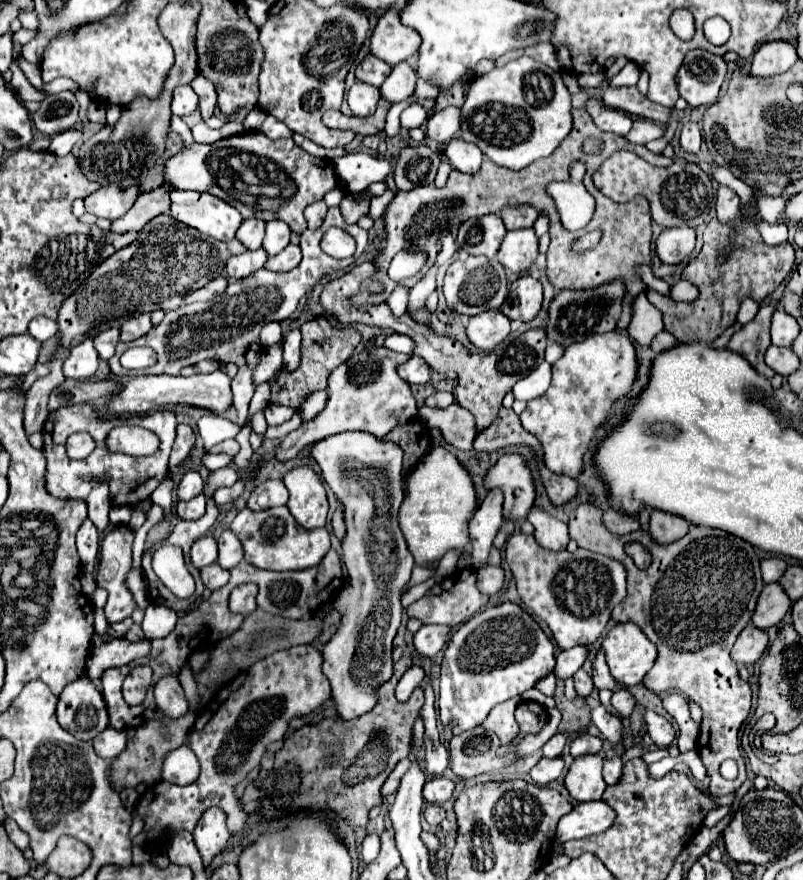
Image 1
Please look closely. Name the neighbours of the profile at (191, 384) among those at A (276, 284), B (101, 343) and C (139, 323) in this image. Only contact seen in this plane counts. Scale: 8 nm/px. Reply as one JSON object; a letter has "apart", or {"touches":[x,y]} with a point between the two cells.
{"A":{"touches":[150,374]},"B":"apart","C":"apart"}

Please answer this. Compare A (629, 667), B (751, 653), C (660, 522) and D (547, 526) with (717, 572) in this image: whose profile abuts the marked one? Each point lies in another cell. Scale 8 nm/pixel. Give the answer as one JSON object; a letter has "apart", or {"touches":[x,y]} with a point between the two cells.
{"A":{"touches":[648,639]},"B":{"touches":[734,644]},"C":{"touches":[671,541]},"D":{"touches":[567,531]}}

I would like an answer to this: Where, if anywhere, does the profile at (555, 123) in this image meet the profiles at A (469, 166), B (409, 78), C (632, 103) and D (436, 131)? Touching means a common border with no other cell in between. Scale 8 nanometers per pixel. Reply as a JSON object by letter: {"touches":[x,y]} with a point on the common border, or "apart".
{"A":{"touches":[472,143]},"B":"apart","C":"apart","D":{"touches":[459,121]}}

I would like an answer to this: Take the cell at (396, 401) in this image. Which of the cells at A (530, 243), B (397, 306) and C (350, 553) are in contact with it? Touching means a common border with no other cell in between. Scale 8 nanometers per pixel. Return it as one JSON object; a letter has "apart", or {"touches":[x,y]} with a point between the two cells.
{"A":"apart","B":"apart","C":{"touches":[345,431]}}

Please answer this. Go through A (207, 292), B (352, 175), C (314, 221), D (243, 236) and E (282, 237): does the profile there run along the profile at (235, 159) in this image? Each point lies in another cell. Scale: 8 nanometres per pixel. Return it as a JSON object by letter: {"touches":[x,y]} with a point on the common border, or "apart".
{"A":"apart","B":{"touches":[336,174]},"C":{"touches":[306,207]},"D":{"touches":[255,216]},"E":{"touches":[282,221]}}

